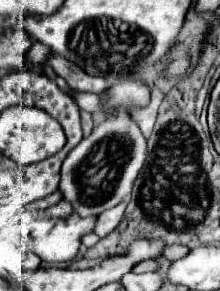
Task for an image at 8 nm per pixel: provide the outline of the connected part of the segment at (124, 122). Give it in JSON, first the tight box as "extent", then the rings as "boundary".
{"extent":[59,111,147,217],"boundary":[[[115,111],[115,115],[107,115],[107,119],[95,125],[93,133],[83,137],[83,141],[67,155],[61,167],[59,191],[77,215],[97,217],[131,195],[133,183],[143,169],[145,159],[147,139],[143,137],[139,125],[131,115],[127,115],[127,111]]]}

